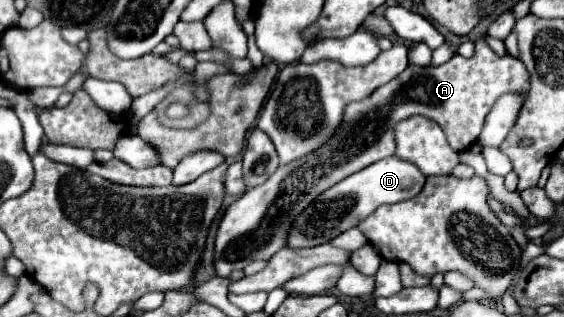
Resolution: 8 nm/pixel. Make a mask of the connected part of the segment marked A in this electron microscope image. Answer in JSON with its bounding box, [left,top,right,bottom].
[216,40,528,276]

